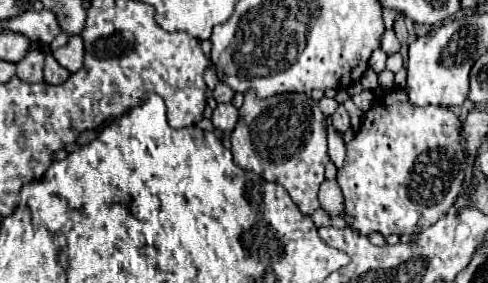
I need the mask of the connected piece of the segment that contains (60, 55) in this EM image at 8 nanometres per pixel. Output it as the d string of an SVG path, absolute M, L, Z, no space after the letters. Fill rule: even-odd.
M80 35L70 37L70 41L64 47L54 51L54 57L70 73L78 71L82 67L82 63L84 63L84 43L82 43L82 37Z

